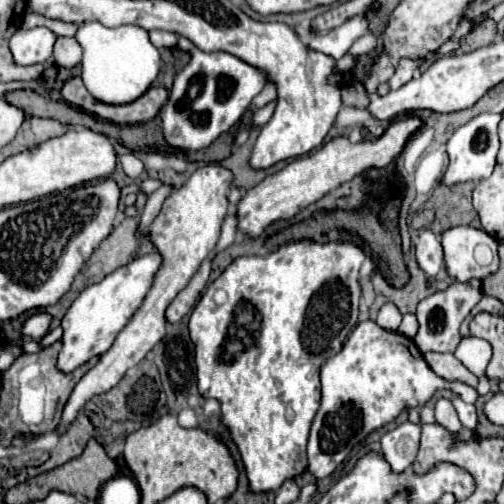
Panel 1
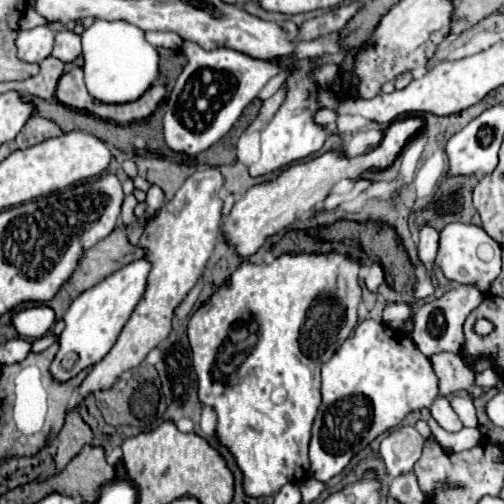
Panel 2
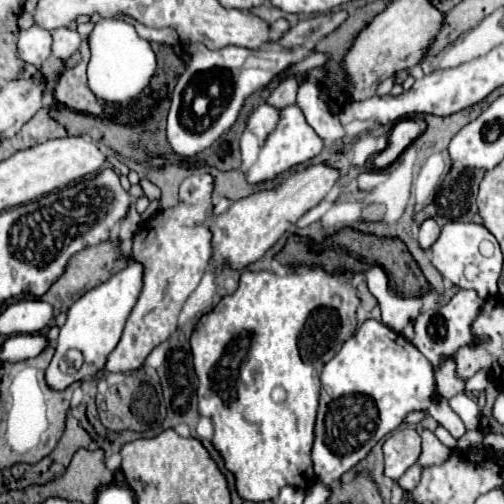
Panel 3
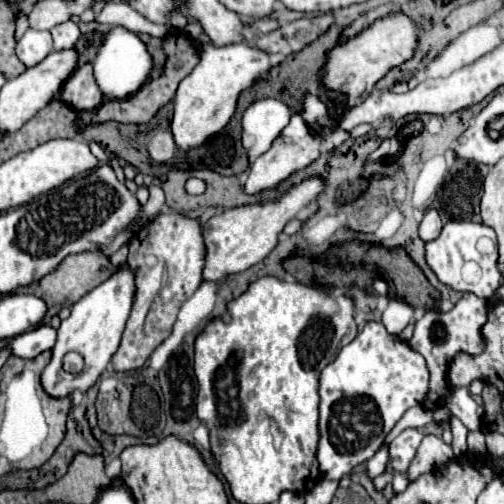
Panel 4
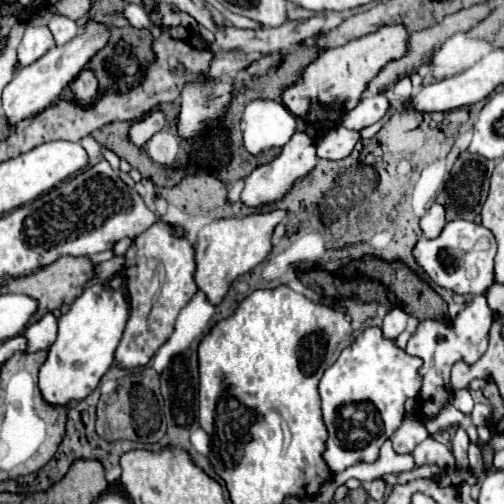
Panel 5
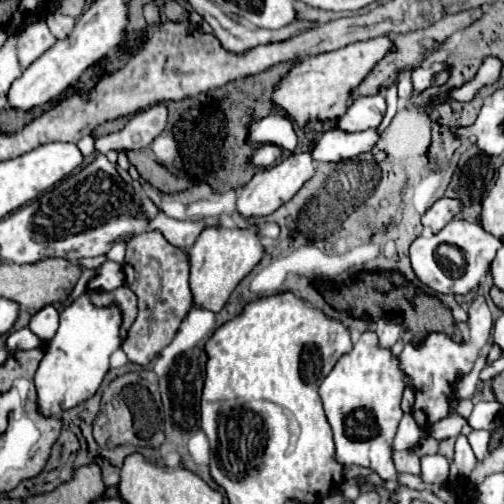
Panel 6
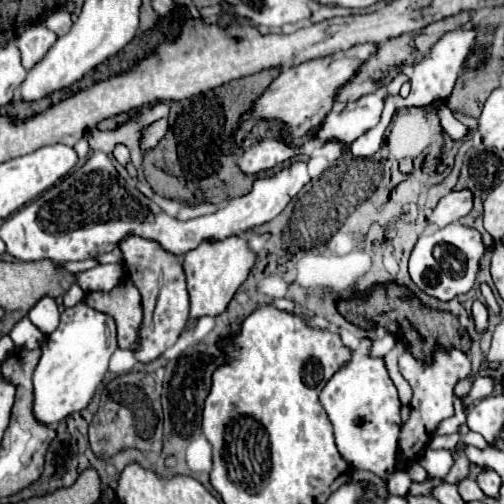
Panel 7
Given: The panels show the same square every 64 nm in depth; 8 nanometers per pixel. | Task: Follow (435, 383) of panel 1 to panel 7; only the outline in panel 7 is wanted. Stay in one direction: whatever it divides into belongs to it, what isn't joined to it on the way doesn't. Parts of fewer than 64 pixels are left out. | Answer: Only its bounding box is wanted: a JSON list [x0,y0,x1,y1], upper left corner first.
[320,340,400,478]

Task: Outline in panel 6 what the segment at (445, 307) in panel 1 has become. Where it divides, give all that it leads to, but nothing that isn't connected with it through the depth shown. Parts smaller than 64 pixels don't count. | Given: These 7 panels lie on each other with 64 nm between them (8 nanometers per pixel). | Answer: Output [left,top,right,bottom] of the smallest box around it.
[400,296,492,428]

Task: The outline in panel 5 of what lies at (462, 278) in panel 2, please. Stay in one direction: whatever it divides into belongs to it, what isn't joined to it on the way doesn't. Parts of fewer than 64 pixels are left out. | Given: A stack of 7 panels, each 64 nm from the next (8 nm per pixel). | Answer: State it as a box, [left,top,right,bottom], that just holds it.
[412,220,496,294]

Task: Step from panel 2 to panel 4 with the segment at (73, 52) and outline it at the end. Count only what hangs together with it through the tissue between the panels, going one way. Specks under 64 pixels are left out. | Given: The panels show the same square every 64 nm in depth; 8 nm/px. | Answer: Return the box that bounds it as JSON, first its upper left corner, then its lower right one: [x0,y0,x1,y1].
[50,20,80,50]

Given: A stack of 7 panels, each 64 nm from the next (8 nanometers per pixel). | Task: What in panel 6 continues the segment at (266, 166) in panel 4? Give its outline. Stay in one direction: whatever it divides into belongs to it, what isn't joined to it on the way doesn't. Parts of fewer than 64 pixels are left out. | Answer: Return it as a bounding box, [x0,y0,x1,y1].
[236,154,314,218]

